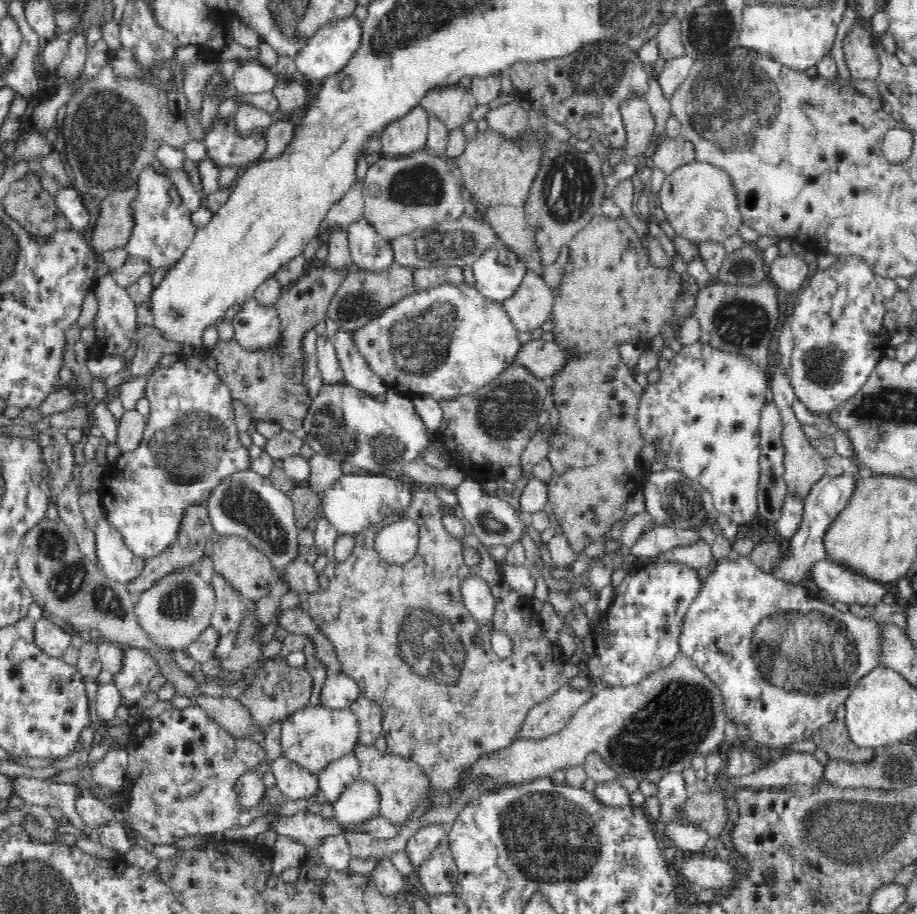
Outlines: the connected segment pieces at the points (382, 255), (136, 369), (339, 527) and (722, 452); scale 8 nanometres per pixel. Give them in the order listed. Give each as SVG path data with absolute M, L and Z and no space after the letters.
M362 217L347 228L350 261L355 270L375 272L393 263L390 243L382 238Z
M153 325L139 328L136 340L136 350L130 359L130 370L133 377L146 375L158 364L166 354L183 354L185 346L179 340L166 338L161 330Z
M343 475L333 488L320 494L320 514L326 517L338 533L360 533L368 524L380 523L392 512L404 510L411 500L411 486L403 477Z
M698 342L684 345L672 356L666 372L662 371L657 383L642 393L639 404L639 428L643 440L654 444L655 437L660 436L667 453L667 468L696 480L711 493L715 509L740 526L750 524L758 514L758 430L762 409L770 400L768 378L748 357L726 354Z

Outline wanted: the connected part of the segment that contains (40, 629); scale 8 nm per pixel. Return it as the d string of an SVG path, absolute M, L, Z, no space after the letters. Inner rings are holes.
M44 616L35 621L34 635L35 643L50 656L62 657L71 645L70 633Z

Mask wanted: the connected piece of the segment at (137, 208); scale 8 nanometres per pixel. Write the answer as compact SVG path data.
M150 164L141 168L136 184L136 197L130 204L130 221L134 222L124 250L130 258L148 258L152 266L174 265L188 248L197 231L191 219L191 210L184 204L178 187L168 172L157 172Z

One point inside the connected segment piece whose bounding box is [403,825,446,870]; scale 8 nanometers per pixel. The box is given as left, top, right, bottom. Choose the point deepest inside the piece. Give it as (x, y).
(418, 847)

